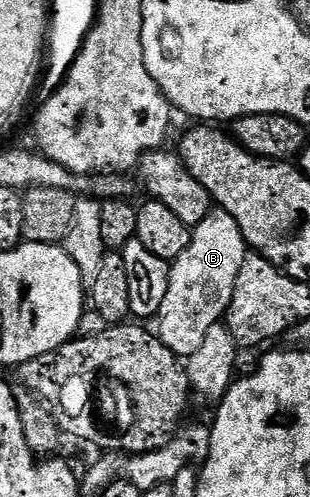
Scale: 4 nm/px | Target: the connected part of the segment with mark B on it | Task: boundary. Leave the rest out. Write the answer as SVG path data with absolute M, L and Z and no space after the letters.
M211 209L200 224L192 227L190 243L170 267L168 293L156 315L156 333L169 350L179 359L192 356L204 344L208 328L219 325L225 319L226 309L232 304L232 292L236 288L236 276L240 276L240 264L244 264L248 247L240 232L240 224L228 216L228 212Z

